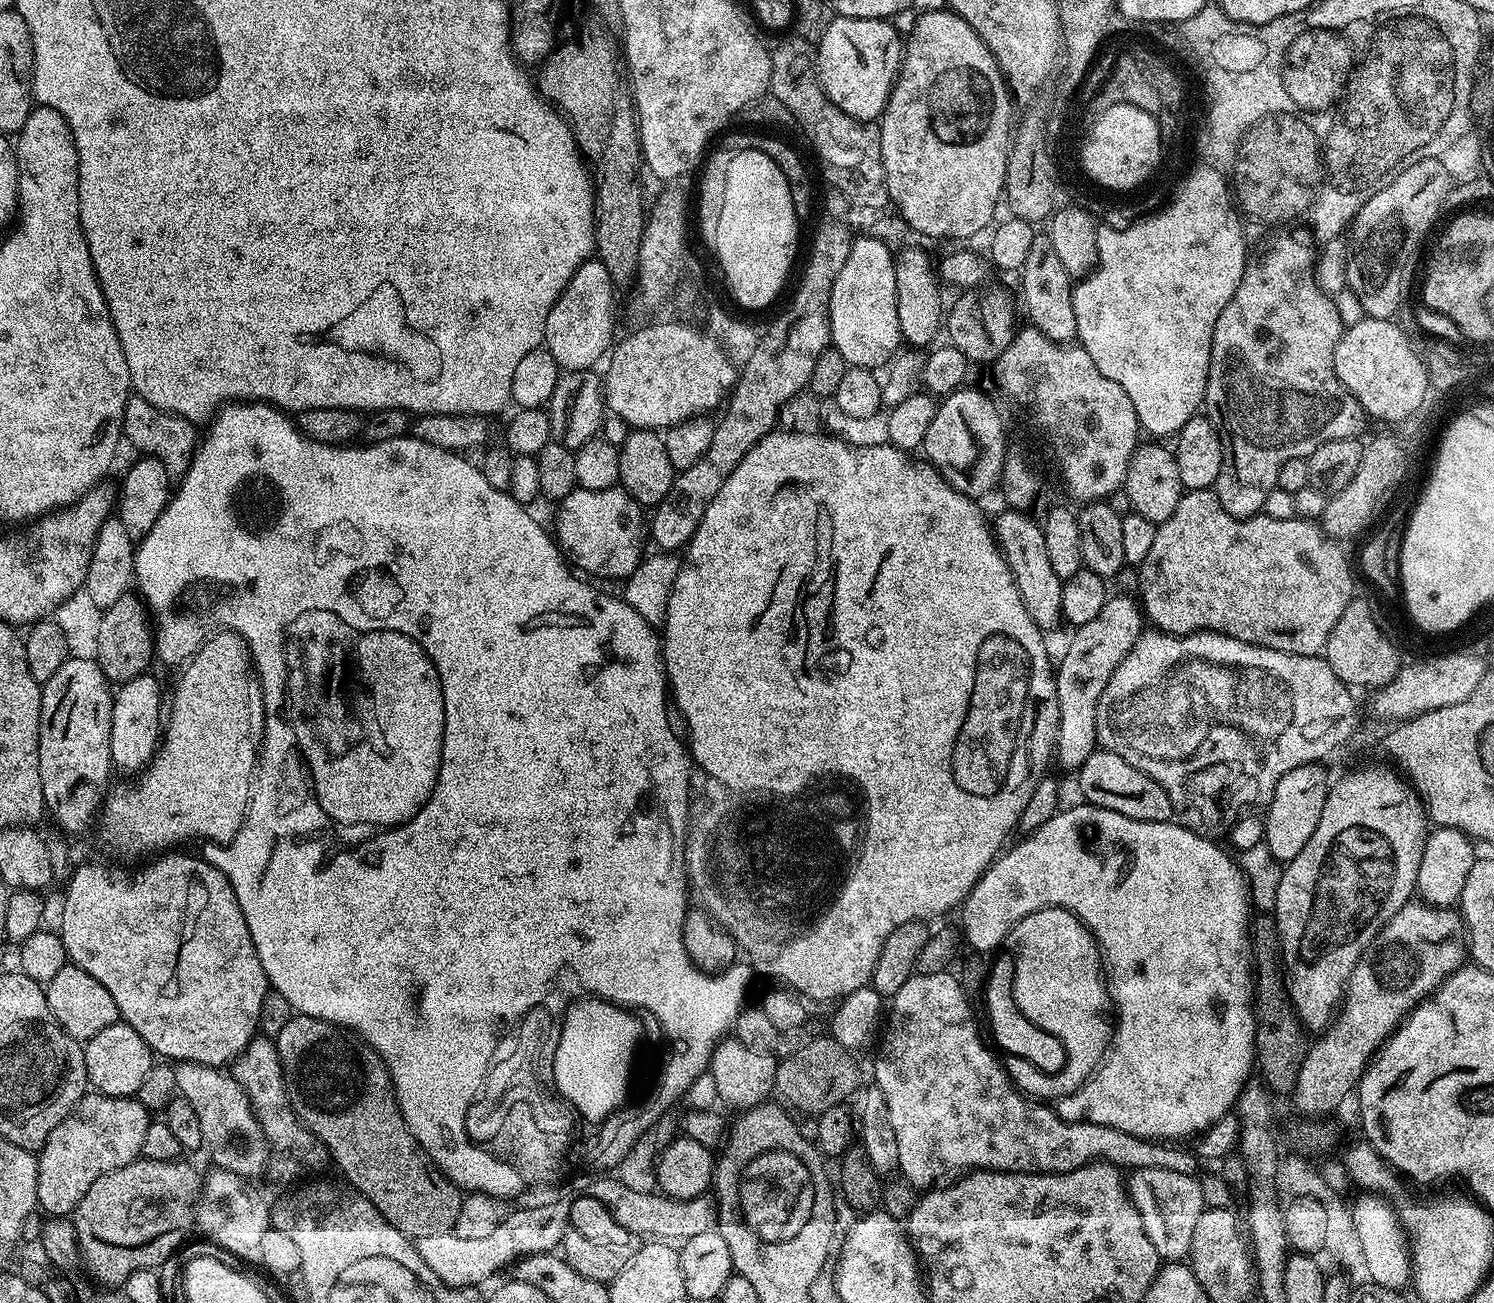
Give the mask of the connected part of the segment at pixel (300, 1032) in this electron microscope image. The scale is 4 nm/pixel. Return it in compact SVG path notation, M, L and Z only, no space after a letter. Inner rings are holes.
M299 1014L293 1015L291 1018L293 1020L286 1021L281 1026L280 1033L274 1036L274 1043L278 1050L278 1058L284 1075L286 1094L290 1098L290 1106L296 1111L296 1117L323 1142L328 1150L331 1163L333 1165L336 1163L340 1167L340 1172L344 1175L341 1177L353 1188L357 1188L375 1206L378 1214L382 1214L382 1218L386 1218L386 1222L390 1222L390 1226L394 1226L394 1230L398 1230L402 1235L411 1238L413 1241L418 1238L427 1238L429 1234L453 1231L462 1199L461 1189L457 1188L451 1180L448 1180L444 1171L428 1157L424 1147L414 1138L410 1126L404 1121L404 1115L396 1097L396 1088L392 1085L392 1075L388 1072L386 1062L381 1058L379 1052L371 1044L366 1043L361 1036L341 1025L331 1024L322 1018L310 1018Z

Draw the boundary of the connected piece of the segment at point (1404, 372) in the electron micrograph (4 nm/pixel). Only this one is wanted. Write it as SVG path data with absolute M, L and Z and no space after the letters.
M1365 318L1357 324L1345 327L1344 335L1340 337L1338 346L1334 350L1334 370L1342 382L1342 386L1356 399L1365 413L1376 421L1380 416L1405 418L1412 414L1419 402L1420 392L1424 390L1424 374L1419 370L1419 363L1412 352L1408 352L1408 344L1404 344L1404 336L1396 332L1396 322L1392 320L1375 320Z

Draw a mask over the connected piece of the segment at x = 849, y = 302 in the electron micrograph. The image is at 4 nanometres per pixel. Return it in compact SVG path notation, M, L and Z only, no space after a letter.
M857 235L853 239L850 254L846 254L846 262L842 270L838 270L838 278L834 278L834 290L830 294L830 330L831 347L854 368L883 369L902 348L896 301L896 256L878 237Z

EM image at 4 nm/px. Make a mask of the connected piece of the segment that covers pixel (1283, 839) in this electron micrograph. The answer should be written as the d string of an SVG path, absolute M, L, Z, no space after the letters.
M1319 763L1307 764L1290 770L1290 774L1282 774L1282 779L1274 790L1274 798L1263 813L1263 844L1279 862L1298 858L1302 846L1310 842L1310 834L1314 834L1314 826L1318 826L1318 818L1322 818L1322 806L1326 806L1330 779L1328 780L1327 774L1320 767Z

